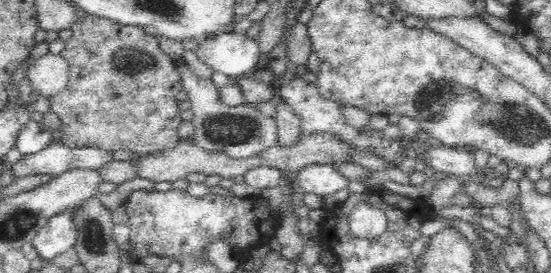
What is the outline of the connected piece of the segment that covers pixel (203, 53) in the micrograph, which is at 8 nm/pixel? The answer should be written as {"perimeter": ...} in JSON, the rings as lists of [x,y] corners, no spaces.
{"perimeter":[[[225,30],[205,36],[195,54],[215,73],[221,73],[232,81],[239,76],[253,75],[257,71],[261,51],[257,43],[247,35]]]}

